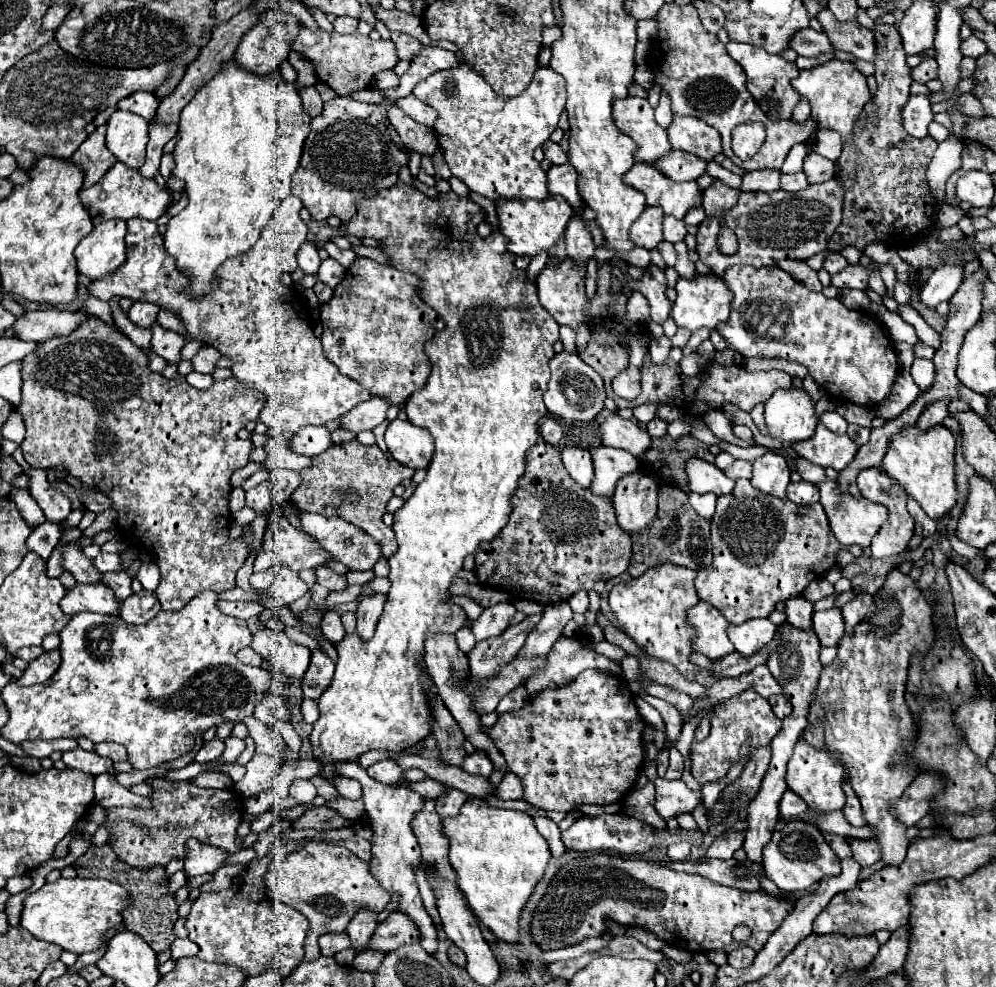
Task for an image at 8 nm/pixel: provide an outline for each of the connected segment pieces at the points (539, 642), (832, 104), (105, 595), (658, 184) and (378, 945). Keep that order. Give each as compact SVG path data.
M557 602L553 606L547 606L543 610L541 622L527 636L523 648L519 650L519 656L545 656L545 654L549 654L553 642L561 636L565 624L571 618L573 618L573 612L569 608L569 602Z
M829 60L827 64L815 66L811 70L801 70L799 78L793 80L795 90L809 100L811 118L819 128L835 130L845 144L853 144L853 128L863 110L863 106L871 100L865 76L853 68L851 62Z
M77 584L71 588L65 598L59 602L61 610L69 616L75 616L79 612L97 612L97 614L119 614L123 602L115 598L113 590L105 584Z
M635 162L623 180L629 186L645 192L649 206L661 206L665 214L671 214L679 220L685 218L691 208L701 206L703 190L697 182L673 182L671 178L665 178L665 174L661 174L661 170L657 170L653 164Z
M401 910L389 912L385 922L381 922L373 934L373 940L369 948L375 950L397 950L397 946L405 946L409 942L421 942L421 932L417 930L417 924L407 918L407 914L401 914Z

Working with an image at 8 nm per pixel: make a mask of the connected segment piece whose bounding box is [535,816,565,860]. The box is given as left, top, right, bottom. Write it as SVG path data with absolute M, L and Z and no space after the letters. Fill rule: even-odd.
M535 816L535 826L537 826L537 830L543 834L543 838L547 840L553 858L559 860L559 858L565 854L565 846L563 846L563 842L561 842L561 830L557 828L557 824L555 824L553 820L549 820L549 818Z

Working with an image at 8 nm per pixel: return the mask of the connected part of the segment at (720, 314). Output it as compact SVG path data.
M697 274L693 280L677 280L677 300L673 302L673 320L679 328L685 328L689 332L695 332L699 328L709 328L715 330L717 324L729 320L729 312L731 312L731 298L733 294L727 290L727 286L717 278L717 276L701 276Z

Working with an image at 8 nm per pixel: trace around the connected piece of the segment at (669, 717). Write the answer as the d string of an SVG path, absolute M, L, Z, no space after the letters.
M646 692L641 693L639 697L659 710L666 725L666 736L671 743L674 742L680 736L682 730L682 716L679 711L669 703L655 698Z

